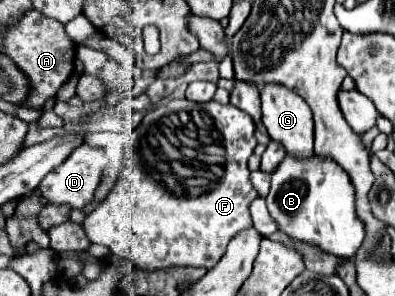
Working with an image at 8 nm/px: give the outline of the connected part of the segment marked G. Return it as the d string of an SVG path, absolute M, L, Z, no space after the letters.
M275 84L261 86L259 96L261 96L261 114L263 114L261 120L269 136L281 142L287 148L287 152L293 156L311 156L313 154L313 118L307 102L303 102L303 98L297 98L293 90L287 90L287 86L275 86Z

